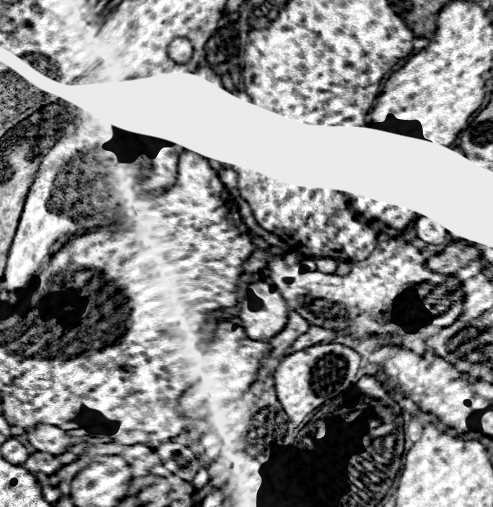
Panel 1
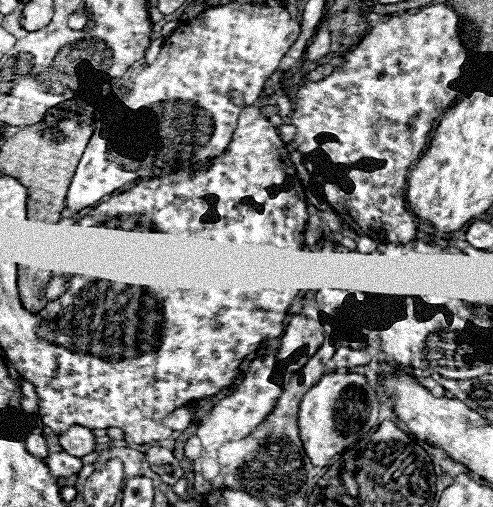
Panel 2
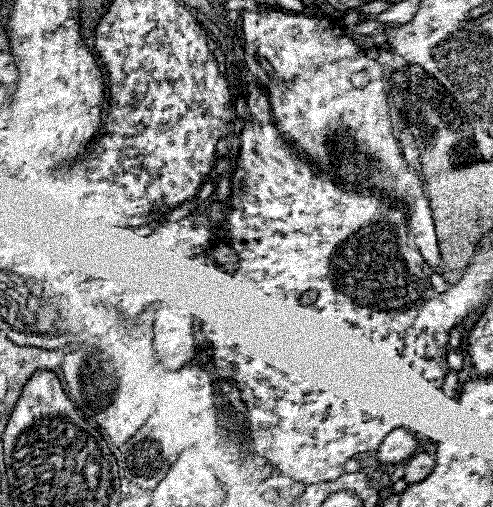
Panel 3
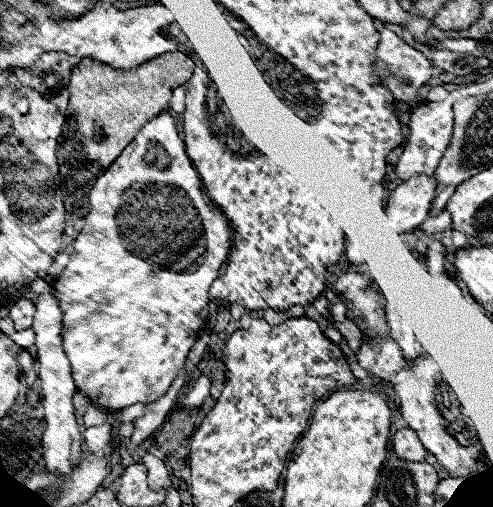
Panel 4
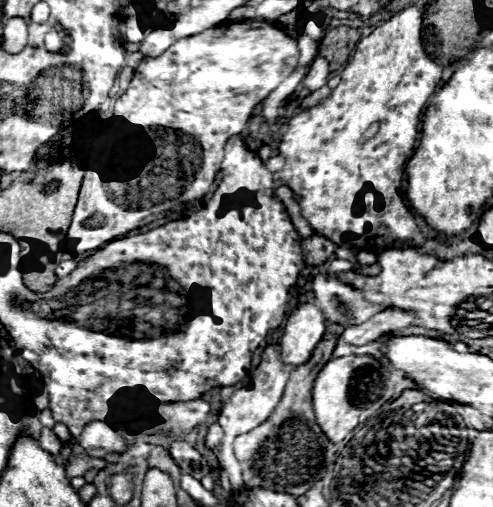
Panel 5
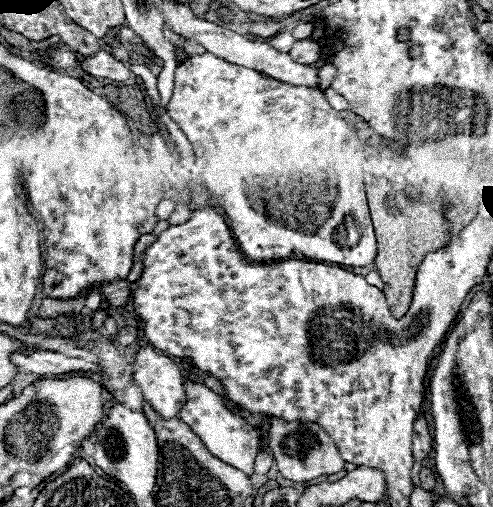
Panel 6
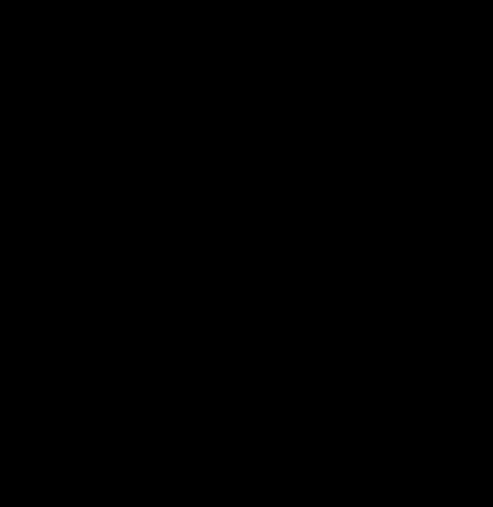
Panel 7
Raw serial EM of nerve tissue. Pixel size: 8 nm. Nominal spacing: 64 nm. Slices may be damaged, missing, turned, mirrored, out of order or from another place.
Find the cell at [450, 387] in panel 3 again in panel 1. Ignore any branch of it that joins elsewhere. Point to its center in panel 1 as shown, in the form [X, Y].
[1, 424]

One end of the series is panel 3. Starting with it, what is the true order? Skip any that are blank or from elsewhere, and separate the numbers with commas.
3, 1, 2, 5, 4, 6

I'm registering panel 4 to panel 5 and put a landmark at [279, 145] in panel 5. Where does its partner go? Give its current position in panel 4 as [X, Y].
[234, 330]

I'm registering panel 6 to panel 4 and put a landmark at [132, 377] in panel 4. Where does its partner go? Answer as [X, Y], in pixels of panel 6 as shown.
[196, 96]

